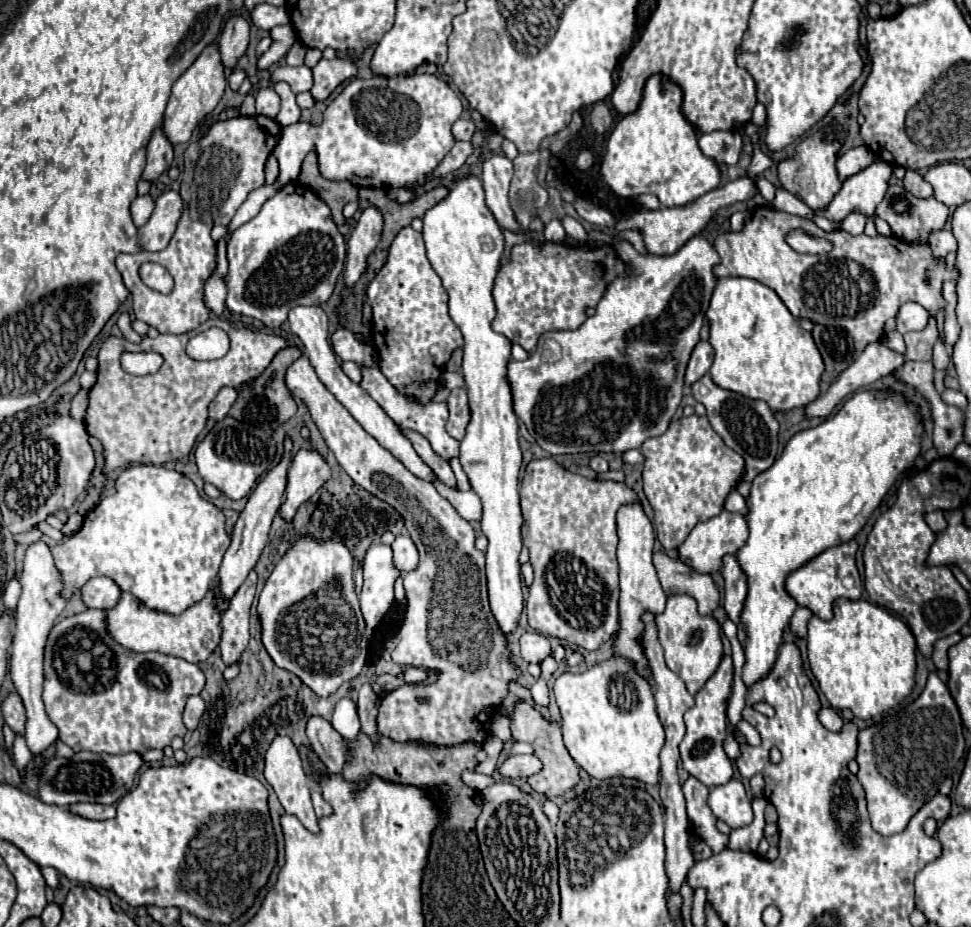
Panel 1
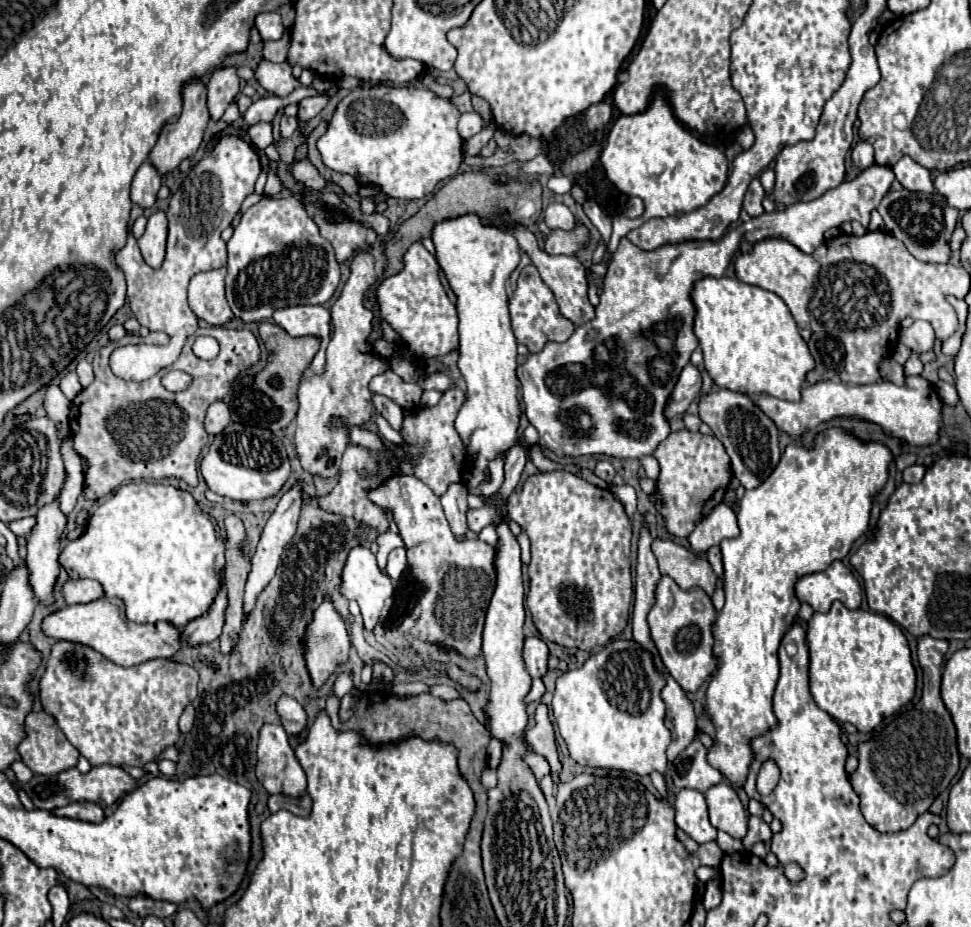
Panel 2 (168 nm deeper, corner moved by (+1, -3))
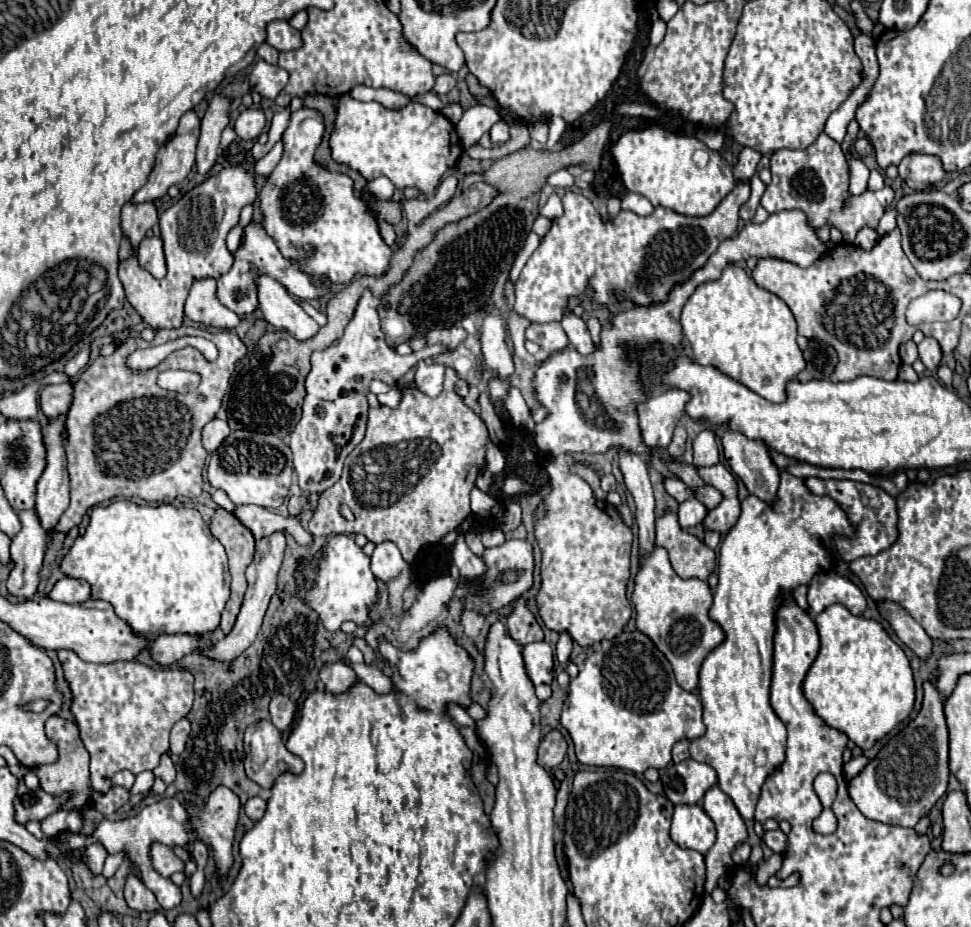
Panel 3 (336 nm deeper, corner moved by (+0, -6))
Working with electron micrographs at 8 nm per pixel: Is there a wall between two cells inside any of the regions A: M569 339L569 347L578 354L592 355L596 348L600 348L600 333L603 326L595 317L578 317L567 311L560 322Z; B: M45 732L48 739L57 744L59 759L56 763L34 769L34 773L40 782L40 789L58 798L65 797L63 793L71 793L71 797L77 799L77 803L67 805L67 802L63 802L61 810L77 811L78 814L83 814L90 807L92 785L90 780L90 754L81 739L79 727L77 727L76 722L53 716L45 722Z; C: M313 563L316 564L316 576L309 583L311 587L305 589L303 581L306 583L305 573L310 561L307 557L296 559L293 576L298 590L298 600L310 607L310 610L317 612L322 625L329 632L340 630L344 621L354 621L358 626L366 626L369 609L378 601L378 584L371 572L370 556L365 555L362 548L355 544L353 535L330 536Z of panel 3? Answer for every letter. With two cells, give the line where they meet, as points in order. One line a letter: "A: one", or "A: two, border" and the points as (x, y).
A: two, border (586, 319), (586, 326), (591, 340), (596, 347)
B: one
C: one

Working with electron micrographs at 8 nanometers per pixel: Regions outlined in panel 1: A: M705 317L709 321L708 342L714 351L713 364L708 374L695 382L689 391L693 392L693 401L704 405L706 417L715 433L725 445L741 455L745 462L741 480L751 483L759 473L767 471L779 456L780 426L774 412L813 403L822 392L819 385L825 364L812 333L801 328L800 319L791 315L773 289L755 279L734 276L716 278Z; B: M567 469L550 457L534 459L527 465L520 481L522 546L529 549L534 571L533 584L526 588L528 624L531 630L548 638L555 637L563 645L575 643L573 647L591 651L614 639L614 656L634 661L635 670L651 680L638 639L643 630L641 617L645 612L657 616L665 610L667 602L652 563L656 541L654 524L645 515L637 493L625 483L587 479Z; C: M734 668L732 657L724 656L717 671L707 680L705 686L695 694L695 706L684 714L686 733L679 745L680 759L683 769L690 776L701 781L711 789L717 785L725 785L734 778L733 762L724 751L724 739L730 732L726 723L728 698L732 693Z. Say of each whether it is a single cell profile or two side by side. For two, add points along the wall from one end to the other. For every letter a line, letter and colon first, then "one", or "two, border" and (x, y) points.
A: two, border (709, 373), (710, 377), (722, 388), (738, 392), (750, 398), (759, 398), (773, 412)
B: two, border (640, 504), (626, 503), (615, 516), (619, 626), (614, 638)
C: one

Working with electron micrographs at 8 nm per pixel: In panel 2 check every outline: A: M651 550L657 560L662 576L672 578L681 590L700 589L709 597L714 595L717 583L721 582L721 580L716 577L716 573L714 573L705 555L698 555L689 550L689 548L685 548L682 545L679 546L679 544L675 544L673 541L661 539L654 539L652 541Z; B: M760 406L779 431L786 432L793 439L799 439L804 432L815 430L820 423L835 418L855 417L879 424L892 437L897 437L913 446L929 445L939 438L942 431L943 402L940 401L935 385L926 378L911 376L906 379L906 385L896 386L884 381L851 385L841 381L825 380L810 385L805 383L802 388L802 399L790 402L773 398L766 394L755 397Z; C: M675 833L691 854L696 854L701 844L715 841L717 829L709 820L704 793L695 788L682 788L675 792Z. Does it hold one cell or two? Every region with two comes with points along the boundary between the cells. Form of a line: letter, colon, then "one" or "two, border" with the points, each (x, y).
A: one
B: one
C: two, border (675, 825), (687, 834), (699, 845)

